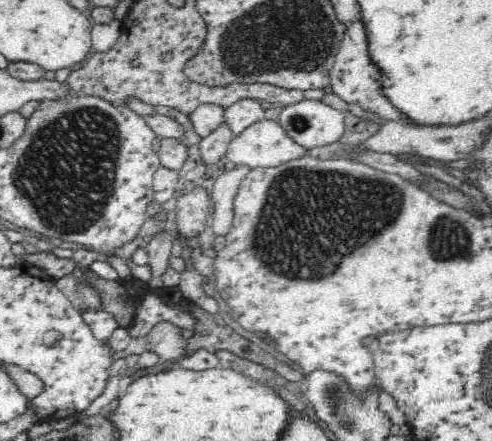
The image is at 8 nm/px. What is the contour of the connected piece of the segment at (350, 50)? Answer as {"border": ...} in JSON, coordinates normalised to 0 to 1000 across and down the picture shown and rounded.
{"border":[[[715,50],[707,54],[703,79],[691,95],[691,111],[683,122],[683,143],[679,156],[671,166],[671,190],[679,211],[703,231],[720,231],[732,236],[744,252],[768,256],[776,265],[793,272],[815,270],[791,231],[770,211],[772,193],[766,177],[766,156],[754,141],[746,122],[746,102],[742,66],[734,50]]]}

